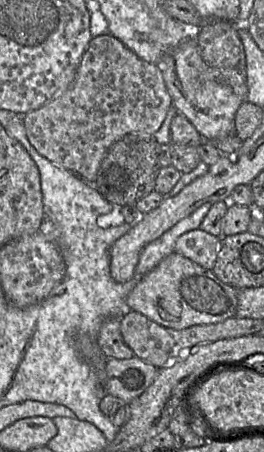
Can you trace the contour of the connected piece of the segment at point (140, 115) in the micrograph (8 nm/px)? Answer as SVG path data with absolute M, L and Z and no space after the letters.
M111 34L93 37L71 85L42 107L24 114L27 137L39 154L94 184L108 149L129 134L154 136L173 106L160 68L139 58Z

